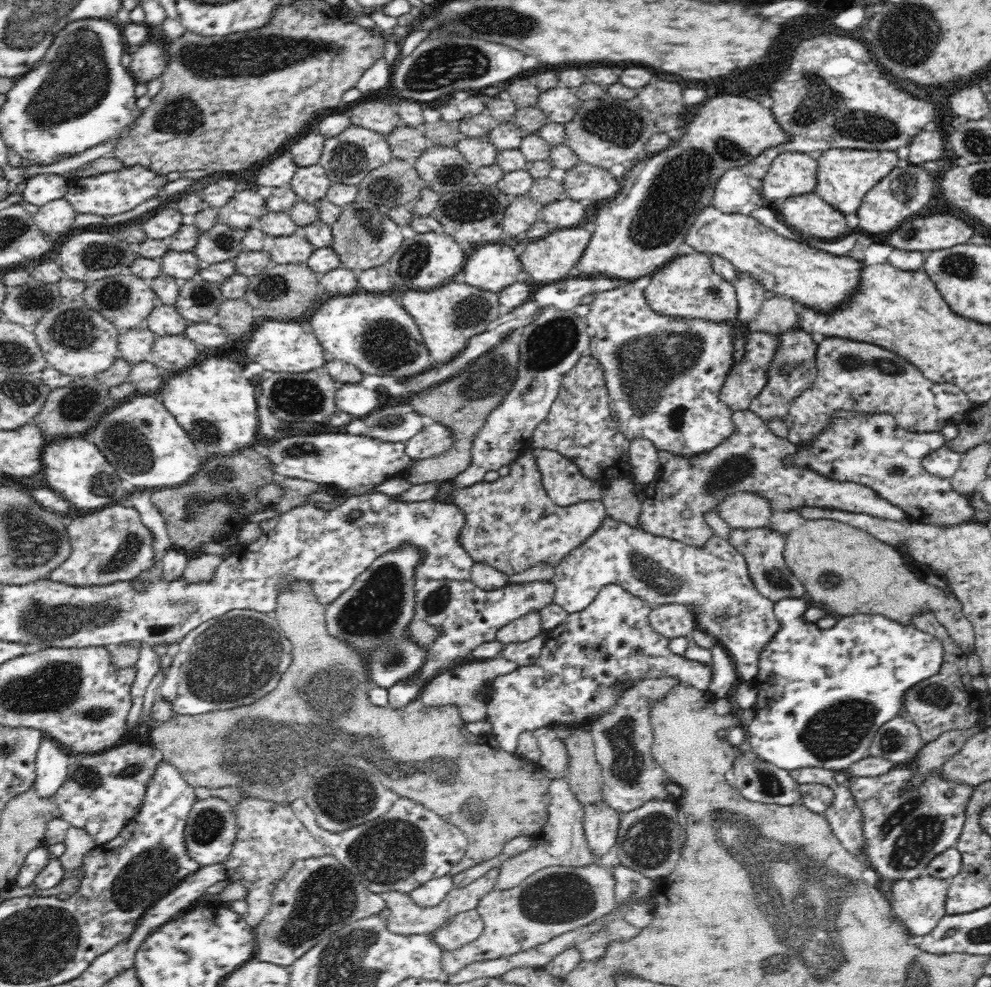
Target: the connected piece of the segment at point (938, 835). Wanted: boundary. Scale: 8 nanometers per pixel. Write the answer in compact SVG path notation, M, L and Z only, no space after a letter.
M900 764L880 776L852 776L846 782L856 806L862 811L866 855L872 868L886 880L912 880L926 874L928 865L940 852L957 844L966 820L966 806L974 785L944 779L940 770L932 771L917 786L908 789L914 771Z

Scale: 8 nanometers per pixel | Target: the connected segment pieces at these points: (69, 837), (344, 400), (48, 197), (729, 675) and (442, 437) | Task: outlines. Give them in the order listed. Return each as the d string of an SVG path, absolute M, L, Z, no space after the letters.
M70 827L66 831L65 836L65 851L60 856L60 863L66 870L73 870L82 865L84 854L90 852L97 844L94 842L94 837L88 834L86 830L78 827Z
M344 383L335 392L335 397L337 410L353 414L356 418L379 408L378 393L360 383Z
M39 174L26 180L26 188L21 193L26 206L44 206L48 202L64 198L69 182L63 175Z
M718 642L710 649L712 661L710 669L712 669L712 682L708 690L712 692L716 698L726 698L728 692L738 684L738 678L732 659L724 647Z
M426 422L423 429L405 442L406 454L410 459L436 458L452 448L453 438L449 428L437 422Z

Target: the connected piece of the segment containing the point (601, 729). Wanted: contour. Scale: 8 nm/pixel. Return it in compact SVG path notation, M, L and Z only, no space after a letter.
M674 677L644 679L626 689L616 704L601 714L592 729L595 757L603 772L602 798L610 808L618 812L630 812L654 799L668 799L670 794L664 787L667 777L664 769L652 756L653 731L649 722L649 706L662 698L667 691L678 687Z

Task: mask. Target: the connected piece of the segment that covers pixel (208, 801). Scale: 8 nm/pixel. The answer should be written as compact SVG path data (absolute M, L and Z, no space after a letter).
M220 797L197 799L185 826L184 844L187 855L201 867L223 863L232 852L237 835L235 807Z

